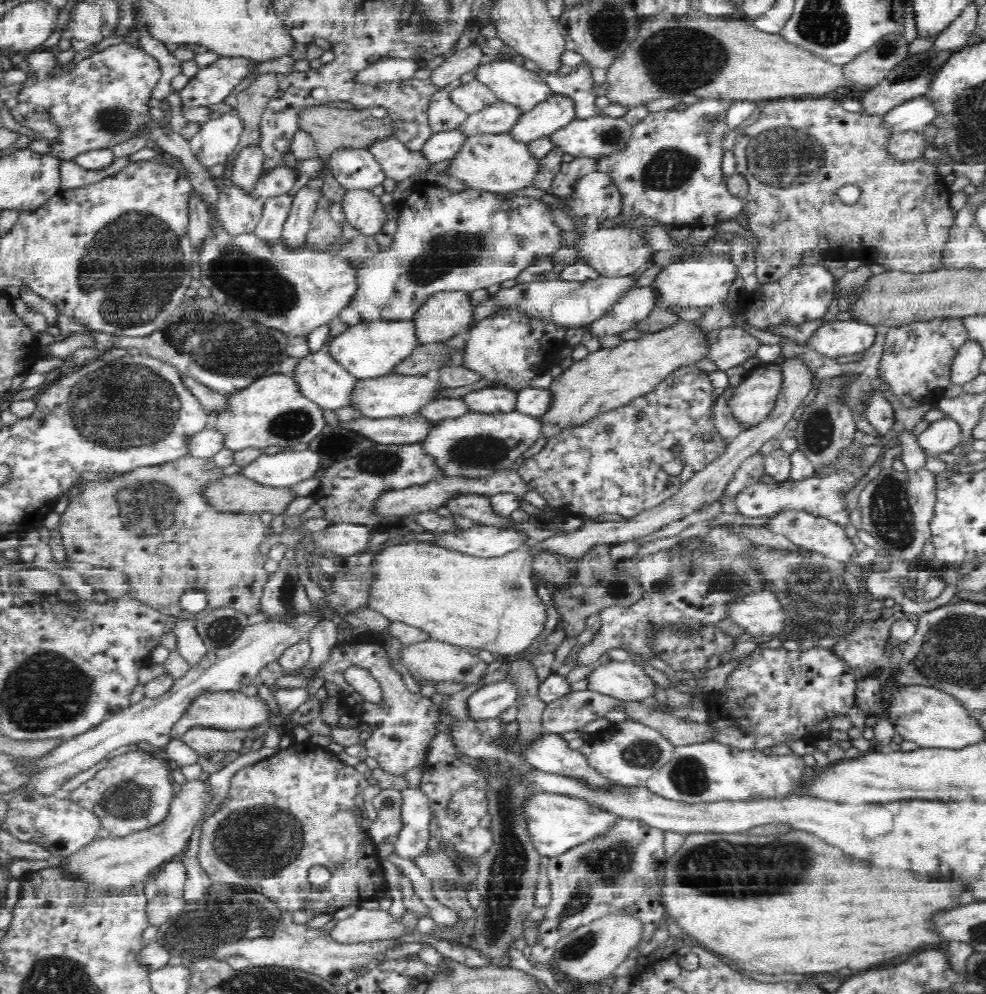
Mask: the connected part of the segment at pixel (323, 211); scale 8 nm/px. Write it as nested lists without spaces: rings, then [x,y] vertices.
[[[321,195],[316,202],[316,212],[312,216],[305,244],[309,249],[323,250],[325,245],[330,245],[337,236],[340,236],[341,227],[330,217],[329,206],[327,198]]]

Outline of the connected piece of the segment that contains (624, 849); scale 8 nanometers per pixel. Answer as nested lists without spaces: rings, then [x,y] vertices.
[[[622,818],[610,832],[610,836],[598,838],[594,842],[586,842],[570,851],[550,857],[547,865],[549,875],[550,903],[547,907],[544,919],[539,923],[537,942],[524,947],[523,954],[529,962],[537,968],[552,969],[553,954],[562,936],[576,930],[582,924],[590,923],[607,913],[614,913],[619,909],[626,909],[628,913],[634,913],[642,920],[645,926],[643,942],[651,940],[651,937],[666,915],[666,907],[663,899],[663,886],[665,884],[664,866],[667,862],[664,856],[664,832],[654,826],[650,826],[637,818]]]

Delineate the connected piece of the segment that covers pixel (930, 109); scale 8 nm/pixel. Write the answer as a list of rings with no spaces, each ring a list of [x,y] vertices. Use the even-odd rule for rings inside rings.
[[[925,95],[904,101],[884,115],[886,124],[894,131],[923,128],[938,116],[939,110],[935,102]]]

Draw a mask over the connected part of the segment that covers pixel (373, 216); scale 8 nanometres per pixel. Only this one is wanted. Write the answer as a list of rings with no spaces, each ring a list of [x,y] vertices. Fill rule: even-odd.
[[[346,188],[341,201],[347,221],[364,234],[374,234],[386,222],[380,197],[368,188]]]

